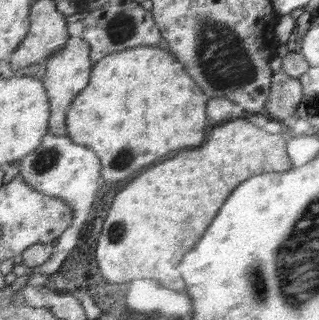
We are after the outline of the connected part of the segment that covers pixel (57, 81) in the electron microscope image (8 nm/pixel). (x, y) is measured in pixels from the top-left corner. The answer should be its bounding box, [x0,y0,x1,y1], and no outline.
[43,37,95,134]

